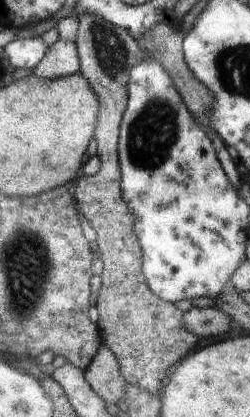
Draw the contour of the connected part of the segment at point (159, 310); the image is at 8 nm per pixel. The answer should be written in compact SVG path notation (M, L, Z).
M84 16L79 21L78 35L75 41L79 47L81 59L81 71L89 79L101 99L101 111L95 131L97 143L97 156L101 161L98 173L93 176L83 175L79 178L74 197L77 208L86 217L97 233L99 251L102 253L103 273L101 276L102 286L98 291L96 307L99 309L99 337L102 345L109 347L115 354L123 373L123 376L132 386L140 386L144 391L150 392L160 398L163 386L170 377L171 371L180 364L190 352L200 347L200 337L191 332L185 325L182 312L172 302L158 297L157 293L149 286L144 273L144 253L139 237L135 231L135 219L127 201L123 198L121 183L123 173L121 159L119 157L119 137L121 136L121 123L129 104L130 68L138 65L145 56L139 43L133 35L124 28L110 23L100 16Z

